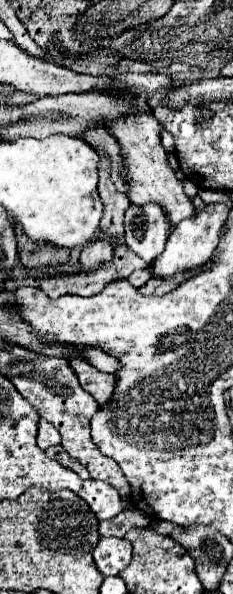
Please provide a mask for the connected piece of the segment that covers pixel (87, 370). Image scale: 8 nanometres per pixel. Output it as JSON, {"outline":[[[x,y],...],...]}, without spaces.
{"outline":[[[78,357],[70,359],[70,367],[78,375],[82,389],[86,389],[98,401],[98,405],[104,405],[104,403],[110,401],[114,385],[116,385],[116,377],[114,375],[102,373],[96,367],[92,367],[88,361],[78,359]]]}

